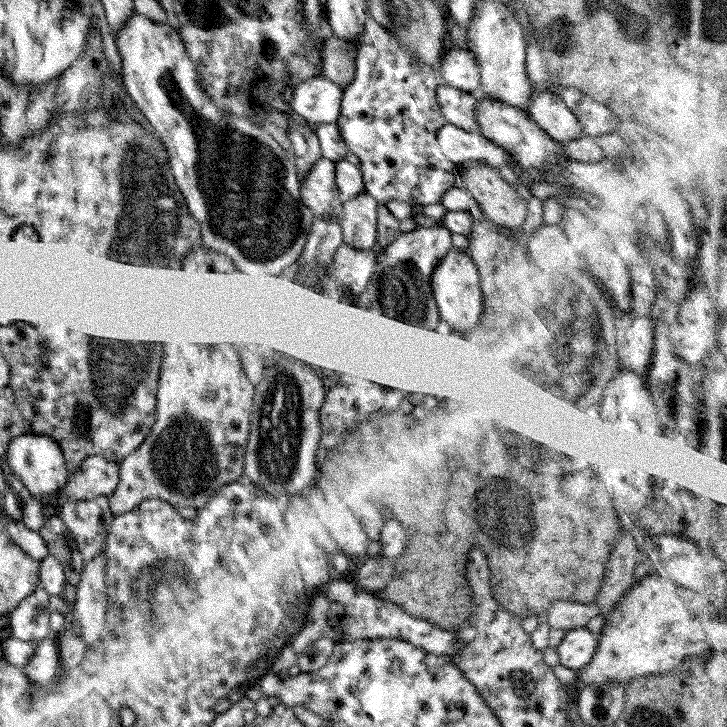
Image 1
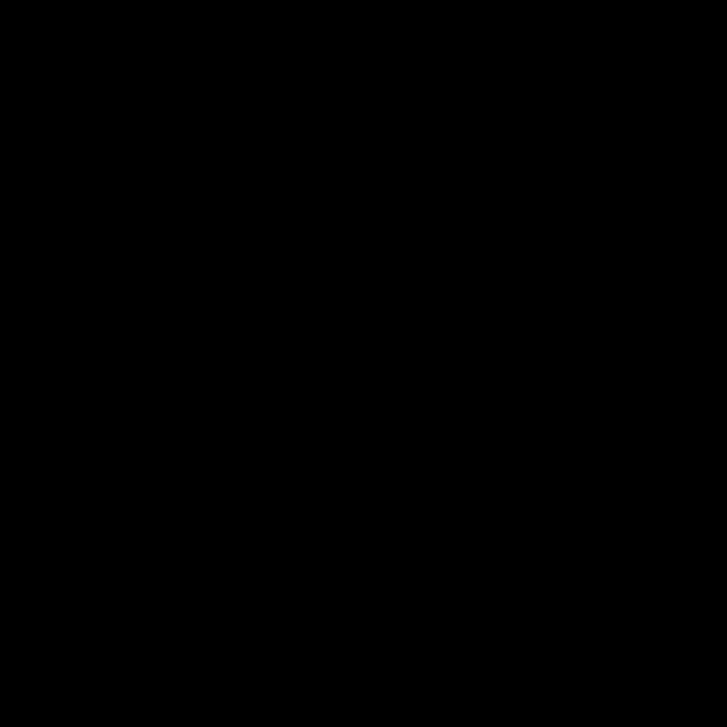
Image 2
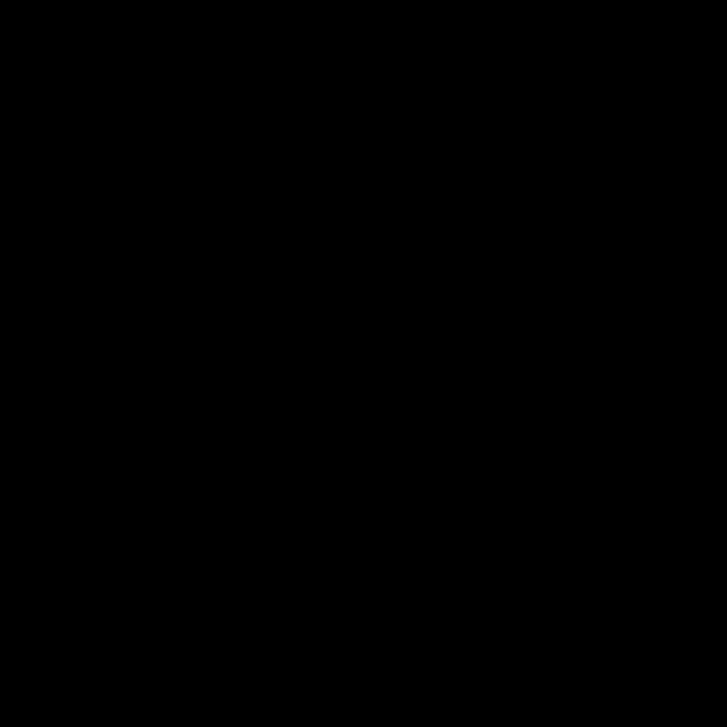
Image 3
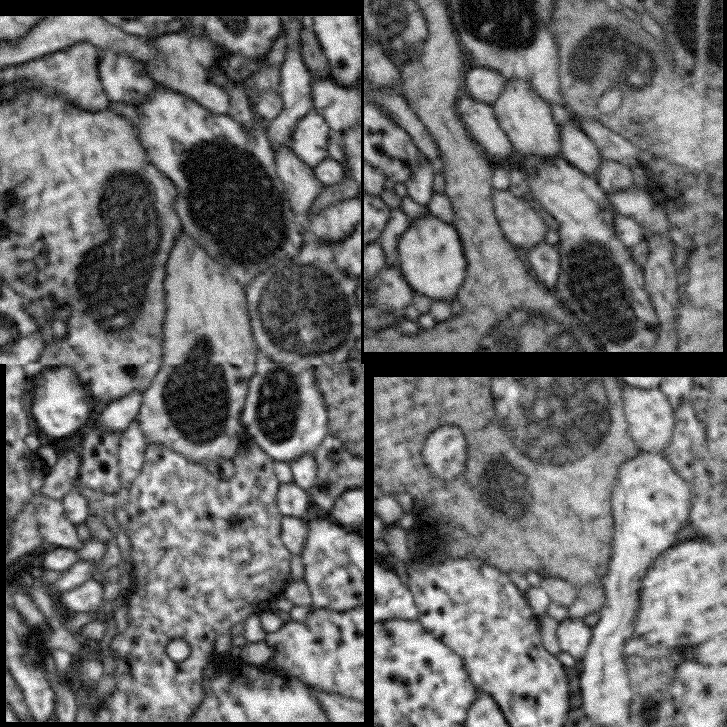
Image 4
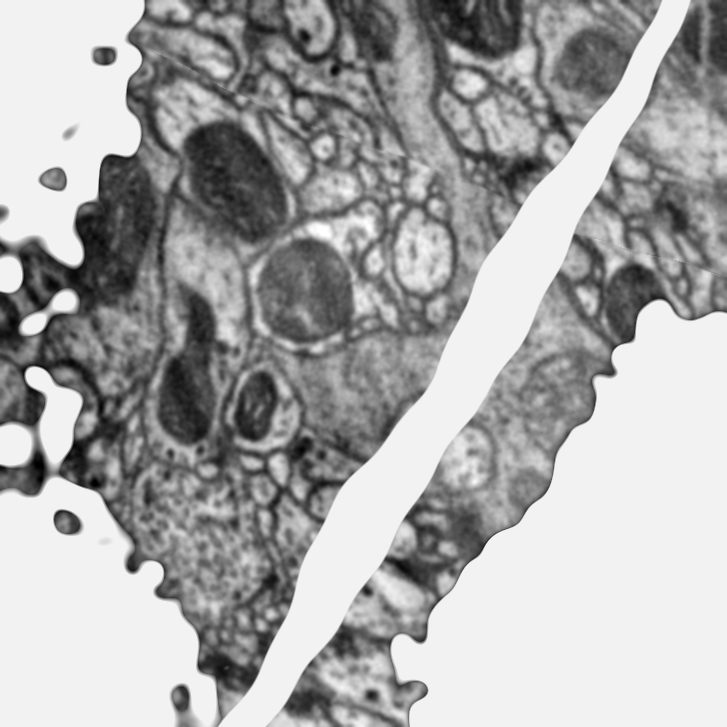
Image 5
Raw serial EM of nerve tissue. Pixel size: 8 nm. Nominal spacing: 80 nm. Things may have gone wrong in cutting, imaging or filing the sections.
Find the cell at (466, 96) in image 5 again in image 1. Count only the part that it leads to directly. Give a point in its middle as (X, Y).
(460, 69)

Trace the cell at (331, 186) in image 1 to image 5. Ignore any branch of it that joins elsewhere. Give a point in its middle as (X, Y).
(296, 158)

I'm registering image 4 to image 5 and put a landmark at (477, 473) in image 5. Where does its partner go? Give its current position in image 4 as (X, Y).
(452, 468)

